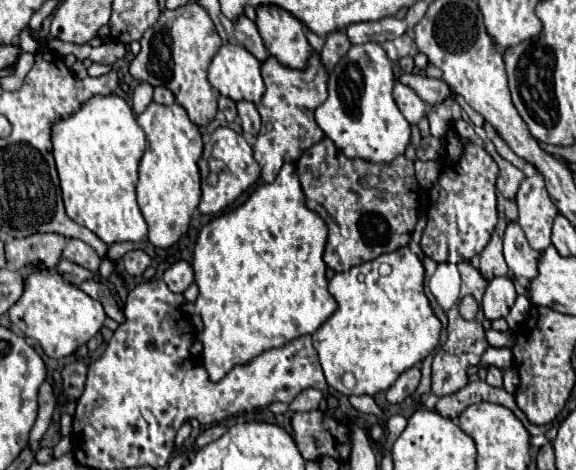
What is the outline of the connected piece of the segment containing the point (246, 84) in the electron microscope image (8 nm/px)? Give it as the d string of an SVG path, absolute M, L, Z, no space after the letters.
M221 45L209 67L209 83L225 97L237 101L259 103L265 83L259 71L261 63L239 45Z

